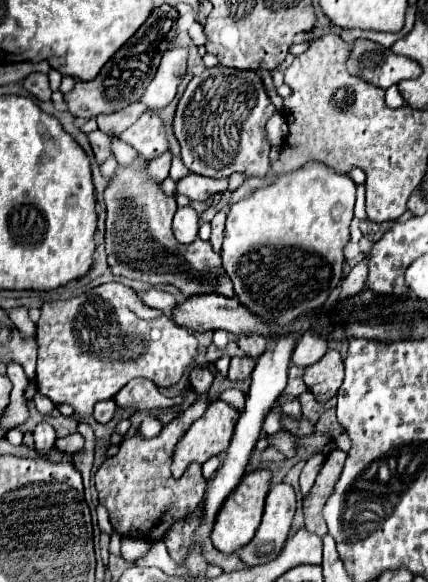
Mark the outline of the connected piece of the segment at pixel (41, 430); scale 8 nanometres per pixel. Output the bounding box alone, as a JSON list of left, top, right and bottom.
[34,423,56,451]

